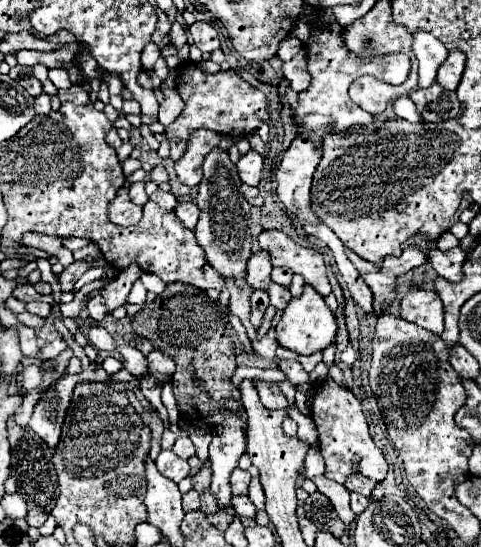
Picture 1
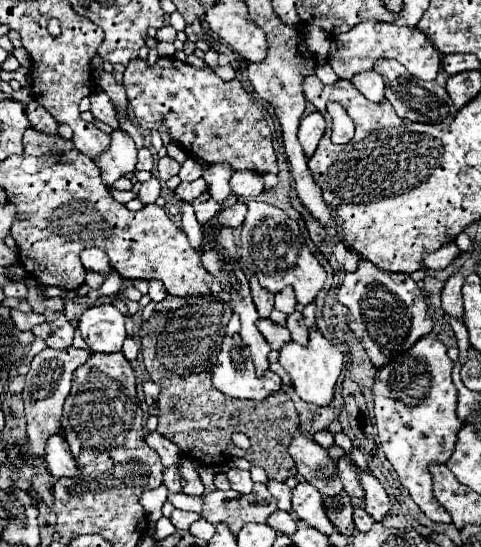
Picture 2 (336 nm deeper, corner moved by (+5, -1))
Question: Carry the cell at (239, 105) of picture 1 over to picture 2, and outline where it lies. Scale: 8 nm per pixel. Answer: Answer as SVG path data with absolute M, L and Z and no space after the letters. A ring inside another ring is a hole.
M169 56L157 58L153 66L141 58L131 60L123 74L123 84L141 128L161 132L159 128L165 126L173 142L209 166L229 164L233 170L277 174L271 130L261 108L255 106L239 80L221 80L211 68L197 70Z

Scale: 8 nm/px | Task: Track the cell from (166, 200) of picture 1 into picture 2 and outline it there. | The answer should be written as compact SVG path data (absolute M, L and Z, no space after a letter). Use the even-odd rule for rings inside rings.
M151 178L151 180L147 180L147 182L141 184L137 198L139 198L143 204L153 204L153 202L159 198L159 190L161 190L159 180L157 180L157 178Z

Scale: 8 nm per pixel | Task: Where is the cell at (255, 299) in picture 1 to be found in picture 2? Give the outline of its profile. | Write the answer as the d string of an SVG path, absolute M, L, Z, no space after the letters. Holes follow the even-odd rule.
M259 320L257 330L263 334L263 338L269 342L269 346L273 350L281 350L281 346L285 346L291 340L289 330L285 326L271 322L271 320Z

